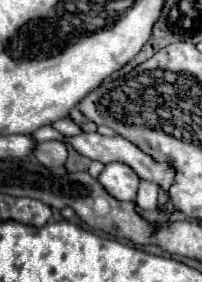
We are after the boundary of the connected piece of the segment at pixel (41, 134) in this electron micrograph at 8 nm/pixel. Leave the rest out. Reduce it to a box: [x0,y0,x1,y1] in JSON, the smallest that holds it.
[30,126,62,142]

